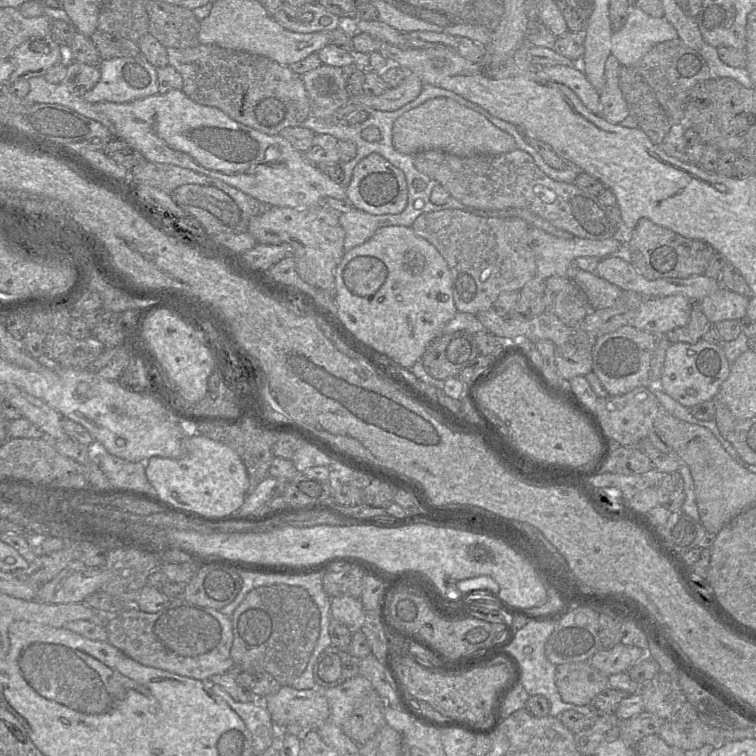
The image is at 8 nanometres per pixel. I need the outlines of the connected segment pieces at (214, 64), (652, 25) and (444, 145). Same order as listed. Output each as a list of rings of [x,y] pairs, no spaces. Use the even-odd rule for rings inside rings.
[[[198,44],[187,48],[166,48],[169,65],[182,76],[182,91],[198,104],[215,107],[231,119],[267,135],[277,135],[289,127],[302,126],[311,116],[310,97],[301,75],[267,57],[245,51]]]
[[[634,5],[625,25],[613,32],[611,53],[621,65],[634,66],[656,44],[676,38],[676,29],[664,17],[649,16]]]
[[[447,97],[429,99],[398,117],[393,125],[392,142],[396,150],[407,155],[415,155],[426,150],[442,150],[466,157],[501,155],[517,149],[510,134],[494,126],[479,112]]]

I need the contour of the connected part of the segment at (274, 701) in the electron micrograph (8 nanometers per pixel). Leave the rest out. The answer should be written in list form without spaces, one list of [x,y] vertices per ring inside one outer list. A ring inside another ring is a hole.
[[[285,685],[256,699],[265,706],[278,730],[301,737],[303,732],[316,729],[330,715],[328,700],[318,688],[299,690]]]

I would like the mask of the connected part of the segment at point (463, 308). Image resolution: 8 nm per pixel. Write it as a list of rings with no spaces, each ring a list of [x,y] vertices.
[[[445,209],[421,214],[412,229],[429,241],[446,260],[452,274],[452,289],[458,312],[474,315],[492,309],[502,292],[520,291],[536,275],[534,254],[527,244],[530,226],[520,218],[483,217],[472,210]]]

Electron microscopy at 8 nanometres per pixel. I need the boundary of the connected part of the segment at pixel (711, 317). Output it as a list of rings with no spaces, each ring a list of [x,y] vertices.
[[[720,287],[699,302],[701,310],[711,324],[723,320],[741,320],[747,316],[749,297]]]

